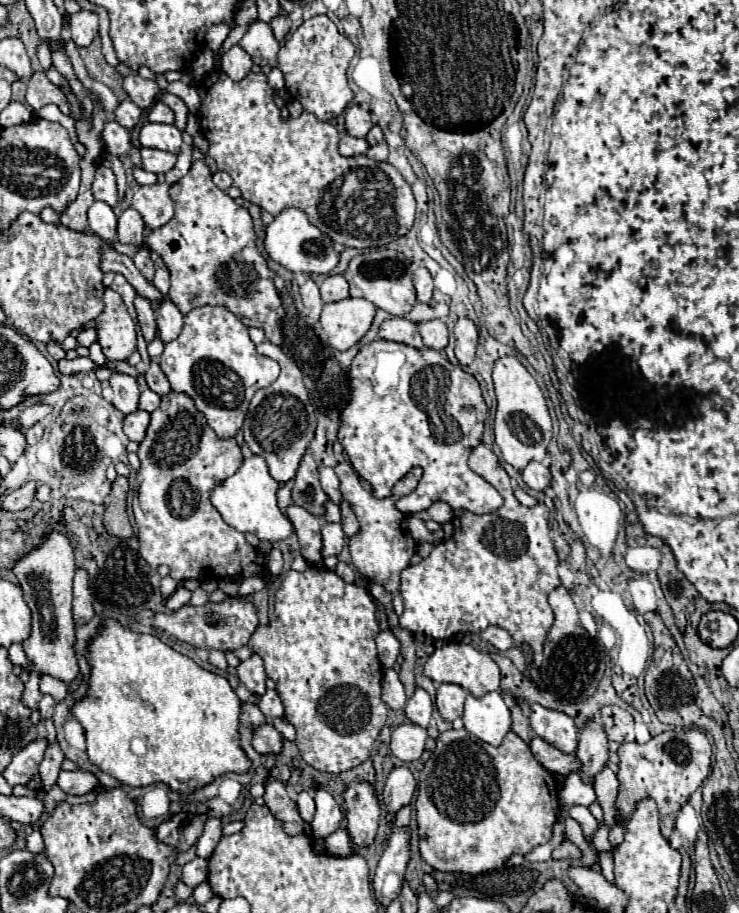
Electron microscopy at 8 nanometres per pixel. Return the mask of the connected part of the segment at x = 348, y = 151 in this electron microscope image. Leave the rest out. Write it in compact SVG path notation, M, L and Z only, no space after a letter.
M342 132L340 136L340 144L338 150L342 156L356 156L356 154L366 154L368 150L368 142L364 138L354 138L348 132Z

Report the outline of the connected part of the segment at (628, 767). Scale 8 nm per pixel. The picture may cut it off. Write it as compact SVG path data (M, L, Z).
M698 728L688 732L662 732L654 736L646 744L624 742L618 748L620 764L618 764L618 798L616 808L620 818L626 822L634 812L634 806L642 802L642 798L652 798L658 804L660 812L660 832L664 838L670 838L674 830L674 820L678 810L688 802L694 790L704 782L710 772L710 742L706 734Z

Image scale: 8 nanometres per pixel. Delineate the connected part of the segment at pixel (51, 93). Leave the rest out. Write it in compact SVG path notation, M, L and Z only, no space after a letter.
M34 72L32 78L28 80L28 92L26 92L26 102L34 108L34 110L40 110L42 106L46 104L58 104L60 110L64 114L70 114L70 102L66 98L66 94L56 88L46 76L44 72Z

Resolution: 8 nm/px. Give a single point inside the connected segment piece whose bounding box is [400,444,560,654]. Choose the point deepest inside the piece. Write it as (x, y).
(497, 570)

